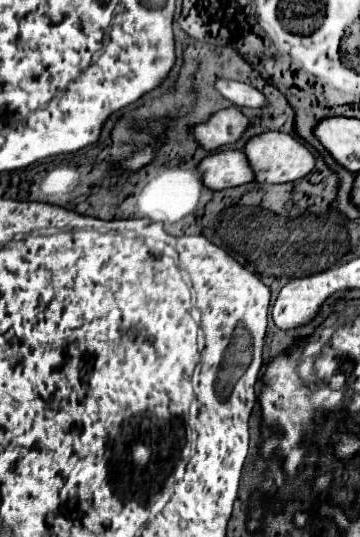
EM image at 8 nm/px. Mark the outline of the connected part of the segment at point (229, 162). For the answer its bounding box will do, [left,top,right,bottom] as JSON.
[198,148,254,190]

